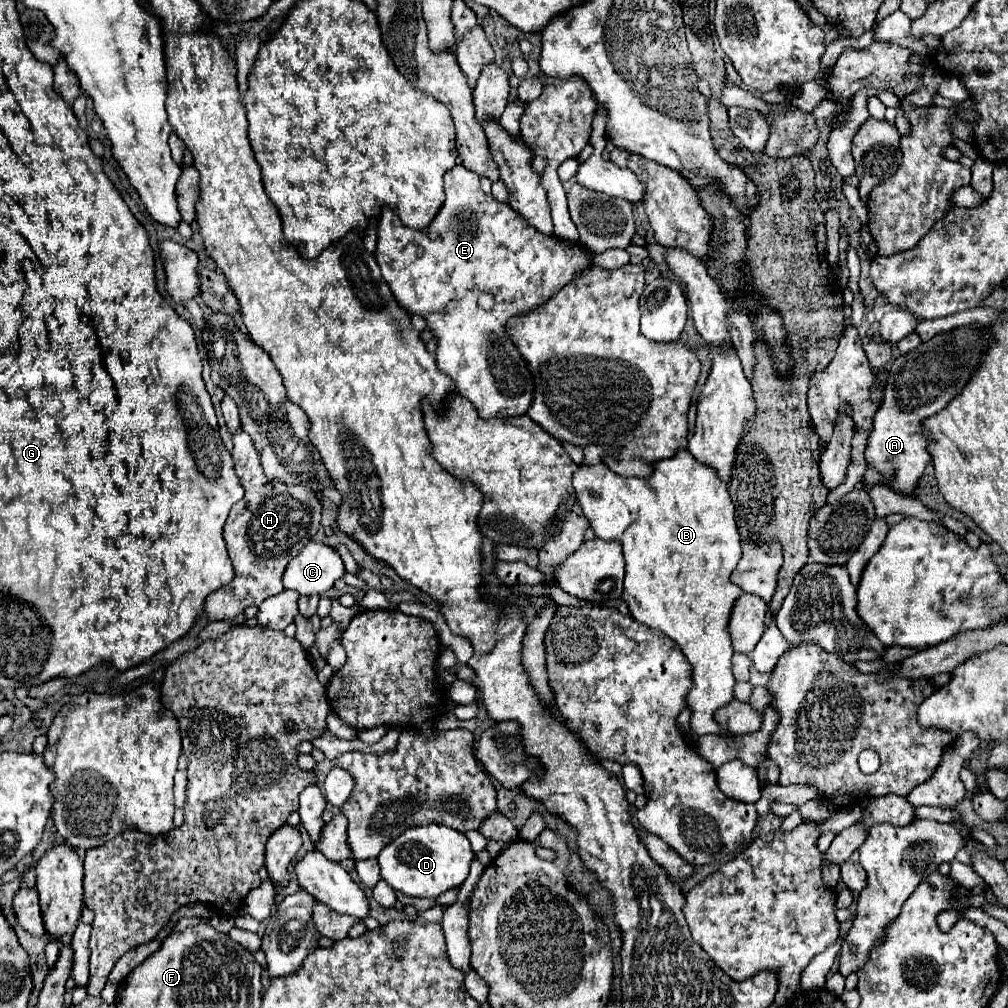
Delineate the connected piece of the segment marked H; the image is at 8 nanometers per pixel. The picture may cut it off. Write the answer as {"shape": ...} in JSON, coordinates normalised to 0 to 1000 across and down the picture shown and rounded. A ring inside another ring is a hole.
{"shape":[[[235,426],[231,432],[229,453],[233,457],[233,469],[243,485],[243,493],[231,501],[223,519],[223,537],[233,563],[233,572],[223,584],[217,584],[203,594],[201,608],[207,616],[231,616],[243,602],[255,602],[261,594],[279,588],[283,561],[313,533],[318,517],[318,499],[307,485],[267,477],[263,473],[249,434],[241,426]]]}

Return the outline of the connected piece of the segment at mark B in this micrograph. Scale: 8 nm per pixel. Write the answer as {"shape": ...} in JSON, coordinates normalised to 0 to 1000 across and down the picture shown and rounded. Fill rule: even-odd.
{"shape":[[[582,441],[578,449],[580,455],[568,471],[572,497],[594,535],[612,535],[618,539],[622,561],[618,594],[624,600],[626,612],[666,632],[688,660],[688,684],[682,689],[682,699],[688,705],[686,725],[691,729],[723,729],[723,725],[713,721],[707,713],[707,707],[727,693],[727,642],[721,618],[729,594],[737,588],[723,576],[725,566],[735,555],[735,535],[729,523],[729,503],[721,489],[721,479],[713,475],[707,463],[691,457],[680,443],[676,443],[666,455],[648,459],[648,469],[640,475],[610,471],[598,457],[600,449],[608,449],[608,445],[600,445],[598,441]]]}

